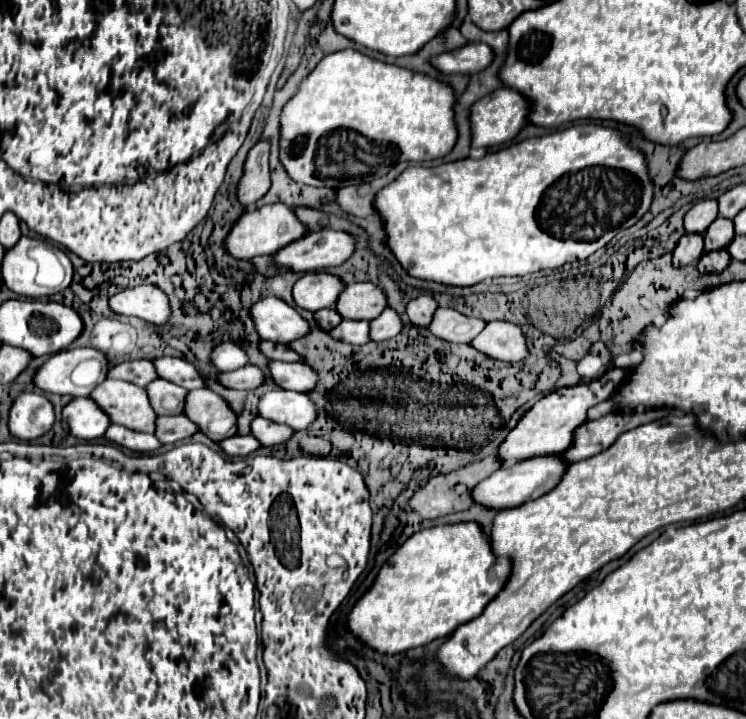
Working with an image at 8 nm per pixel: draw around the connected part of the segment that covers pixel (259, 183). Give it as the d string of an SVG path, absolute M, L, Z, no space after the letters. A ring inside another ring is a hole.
M265 139L257 143L247 157L245 175L239 181L237 197L245 205L253 205L261 199L269 189L269 155L271 155L271 141Z

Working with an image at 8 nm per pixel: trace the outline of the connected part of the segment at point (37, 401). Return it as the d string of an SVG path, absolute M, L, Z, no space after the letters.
M21 393L9 415L9 429L19 439L39 439L57 421L55 405L39 393Z

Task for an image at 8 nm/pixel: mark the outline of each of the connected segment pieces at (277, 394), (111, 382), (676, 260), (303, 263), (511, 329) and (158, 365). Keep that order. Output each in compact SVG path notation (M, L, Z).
M279 389L279 391L265 393L261 397L259 415L269 421L275 421L275 423L289 425L299 431L299 429L307 429L309 425L315 423L317 405L313 403L313 399L307 393Z
M107 379L95 387L91 399L95 399L95 403L111 417L111 423L143 433L155 433L157 413L143 387L135 387L135 383L125 383L121 379Z
M687 233L681 237L673 251L673 265L685 267L685 265L697 265L697 259L703 255L703 235L701 233Z
M321 229L275 253L277 265L297 273L343 265L357 249L357 237L345 231Z
M491 321L471 341L481 353L501 361L523 361L529 357L529 345L523 329L509 321Z
M161 357L155 359L155 369L159 373L159 377L169 379L185 389L201 389L207 387L207 381L201 377L201 373L197 371L197 367L193 367L193 363L179 359L179 357Z

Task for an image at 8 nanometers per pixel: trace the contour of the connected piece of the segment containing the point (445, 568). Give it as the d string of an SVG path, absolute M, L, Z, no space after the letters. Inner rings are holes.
M457 523L457 525L439 525L423 529L411 535L381 567L373 587L357 601L349 615L349 629L369 647L381 653L401 653L413 647L427 645L435 639L447 637L455 627L481 615L485 605L489 605L505 583L509 583L509 573L513 573L513 561L497 563L497 557L491 553L489 535L479 523Z

